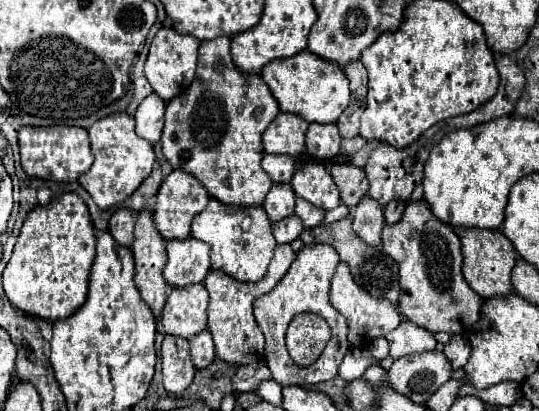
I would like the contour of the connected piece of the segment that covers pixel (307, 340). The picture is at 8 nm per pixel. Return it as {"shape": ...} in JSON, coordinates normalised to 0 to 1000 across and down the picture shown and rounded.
{"shape":[[[553,764],[531,808],[531,842],[549,891],[575,891],[612,822],[609,788],[586,764]]]}

